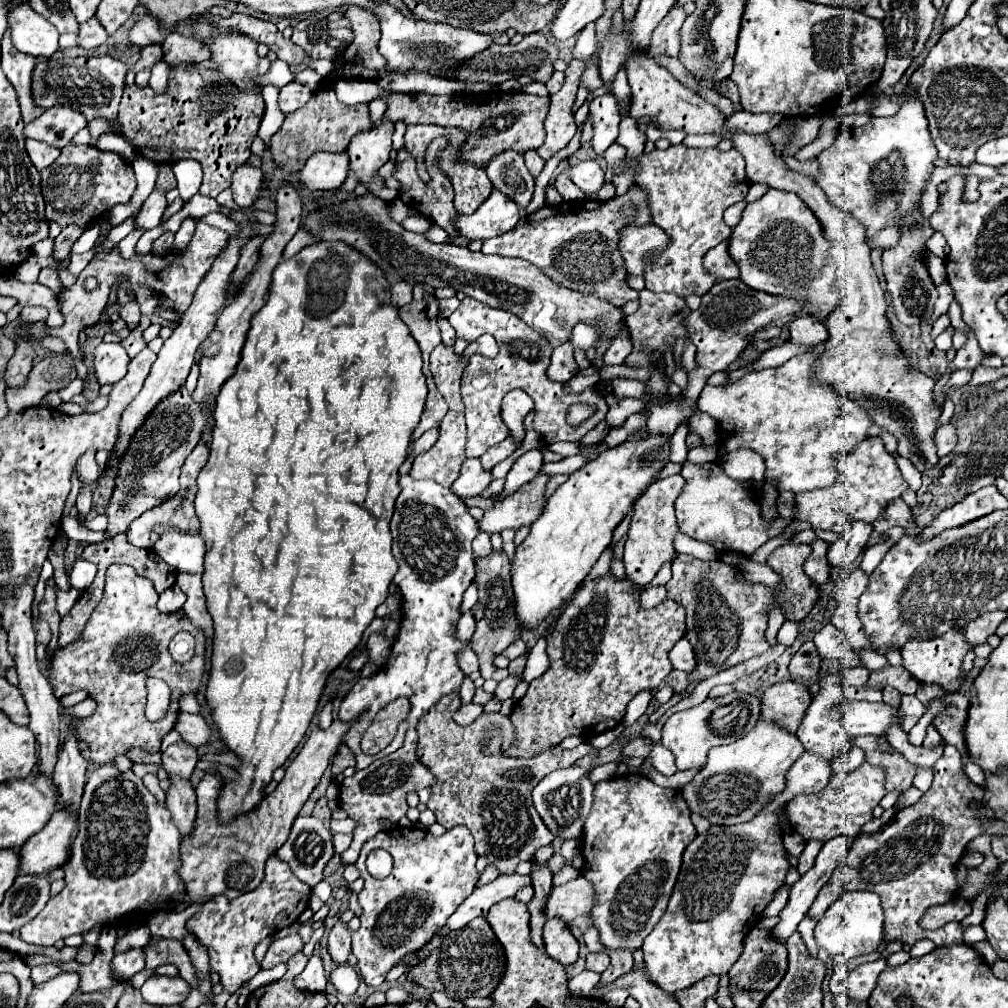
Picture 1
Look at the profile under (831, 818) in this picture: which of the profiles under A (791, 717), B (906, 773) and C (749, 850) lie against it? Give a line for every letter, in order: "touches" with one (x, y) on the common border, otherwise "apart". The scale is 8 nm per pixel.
A: apart
B: touches (883, 772)
C: touches (806, 794)

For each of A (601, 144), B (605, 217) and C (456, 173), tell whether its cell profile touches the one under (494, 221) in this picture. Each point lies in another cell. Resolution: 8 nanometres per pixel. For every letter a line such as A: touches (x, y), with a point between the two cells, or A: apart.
A: apart
B: touches (503, 233)
C: touches (478, 206)

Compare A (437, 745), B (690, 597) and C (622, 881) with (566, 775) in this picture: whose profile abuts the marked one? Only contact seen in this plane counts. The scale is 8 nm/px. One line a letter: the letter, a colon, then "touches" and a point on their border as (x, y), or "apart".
A: touches (533, 803)
B: apart
C: touches (589, 811)

